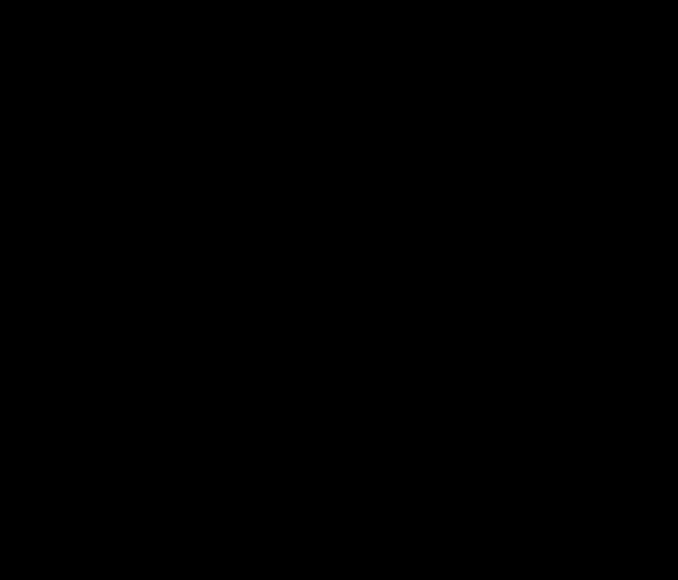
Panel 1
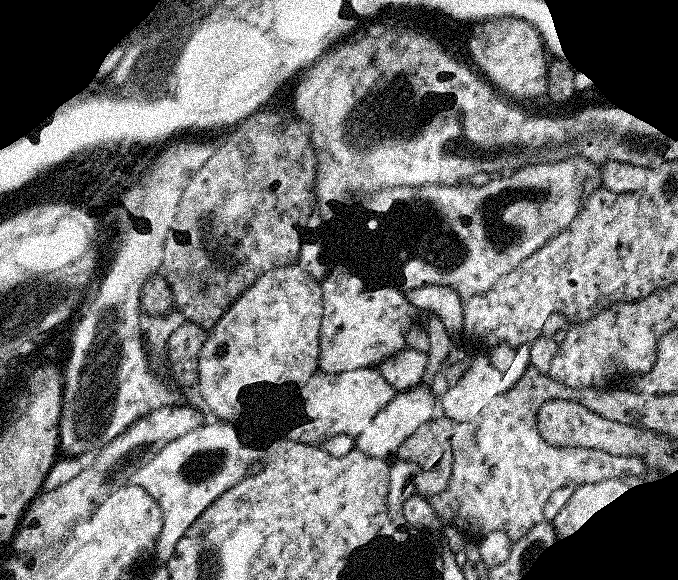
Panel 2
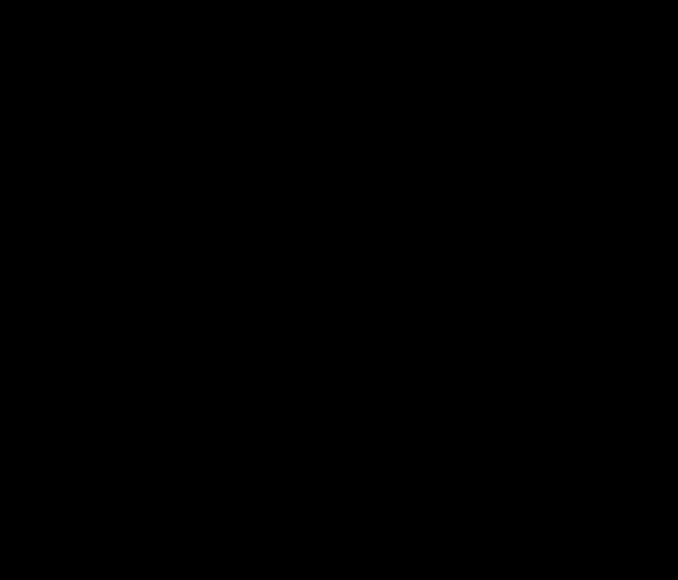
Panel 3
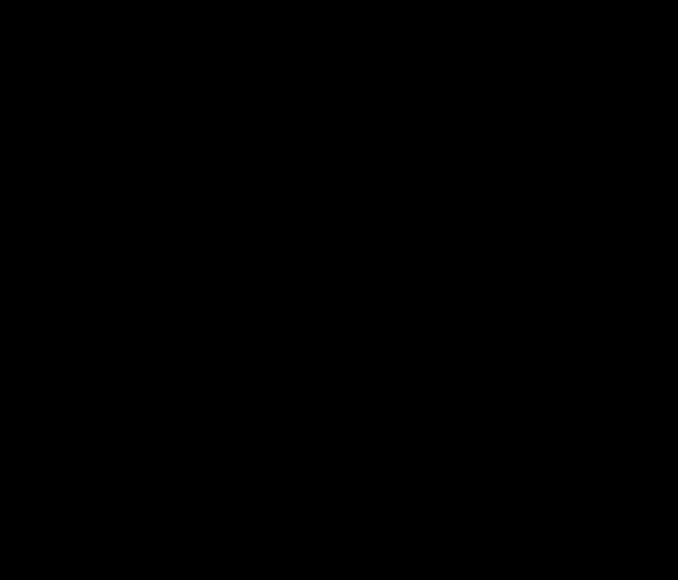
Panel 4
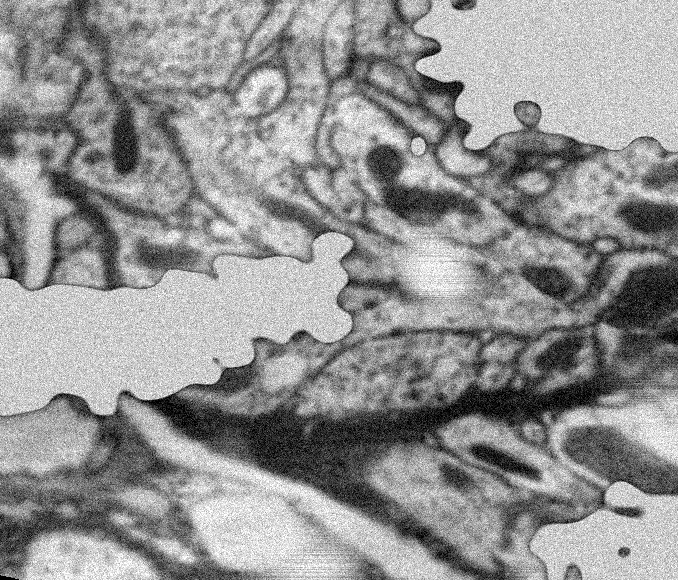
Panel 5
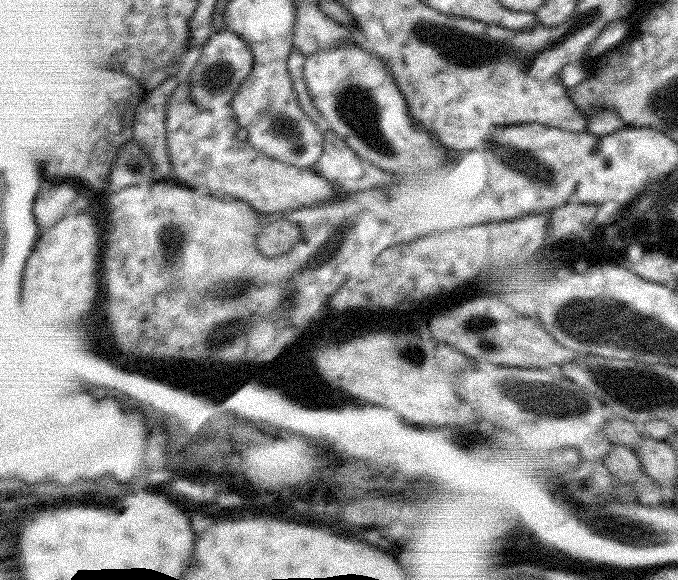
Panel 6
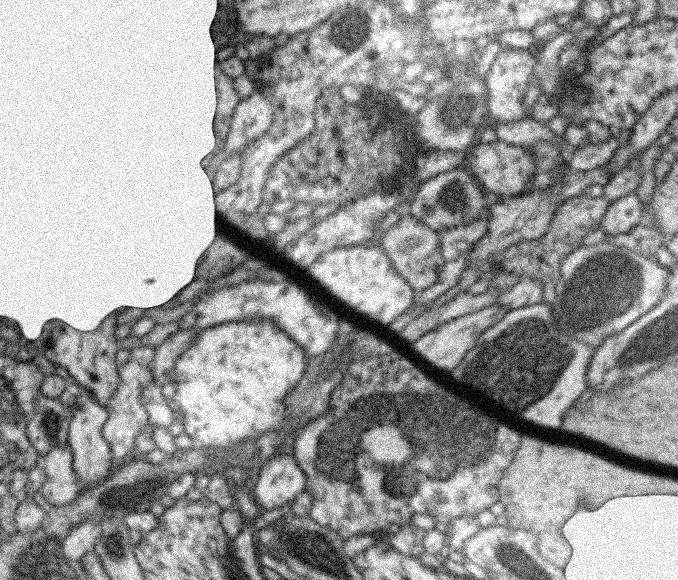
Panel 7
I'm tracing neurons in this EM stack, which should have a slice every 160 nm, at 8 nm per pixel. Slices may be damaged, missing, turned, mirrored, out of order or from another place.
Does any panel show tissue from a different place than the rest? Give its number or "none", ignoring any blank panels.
7

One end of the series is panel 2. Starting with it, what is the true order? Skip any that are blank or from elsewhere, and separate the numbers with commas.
2, 5, 6

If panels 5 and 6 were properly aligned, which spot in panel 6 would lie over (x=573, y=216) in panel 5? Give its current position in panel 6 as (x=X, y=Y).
(x=585, y=110)

